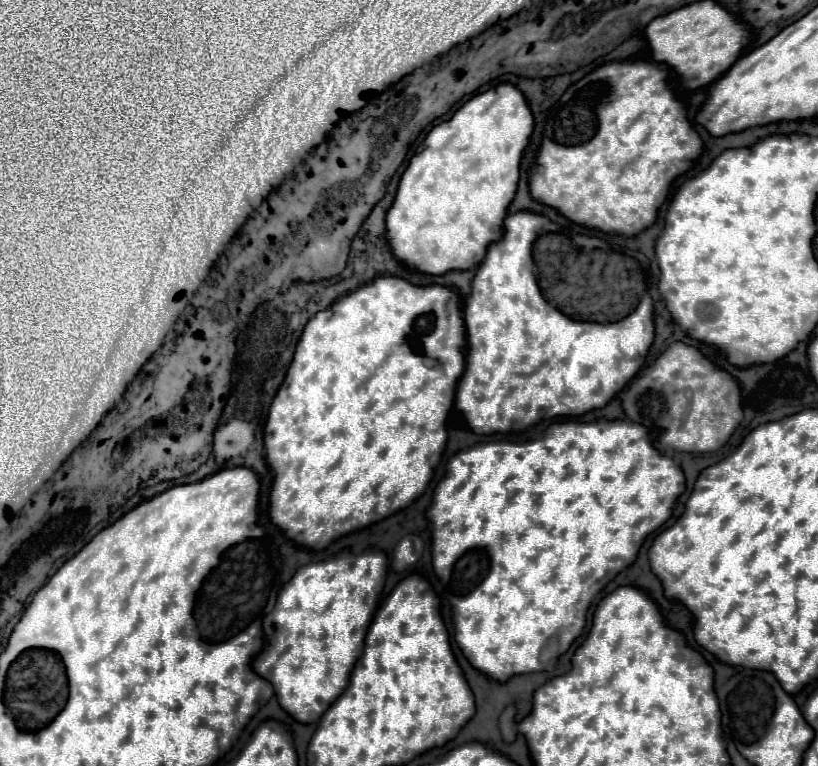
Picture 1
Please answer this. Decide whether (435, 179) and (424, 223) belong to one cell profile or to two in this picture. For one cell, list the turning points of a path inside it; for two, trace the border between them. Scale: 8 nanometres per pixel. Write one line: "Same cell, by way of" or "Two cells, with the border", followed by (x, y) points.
Same cell, by way of (431, 201)

